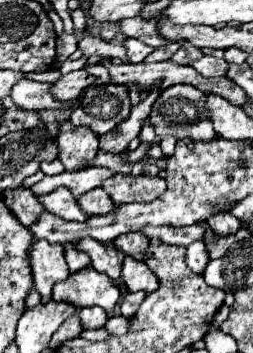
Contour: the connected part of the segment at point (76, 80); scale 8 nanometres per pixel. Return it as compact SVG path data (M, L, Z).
M79 69L79 71L73 71L73 73L67 73L63 75L55 85L53 85L53 95L61 101L69 101L69 99L77 99L81 97L81 93L91 85L95 83L97 77L87 73L85 69Z

